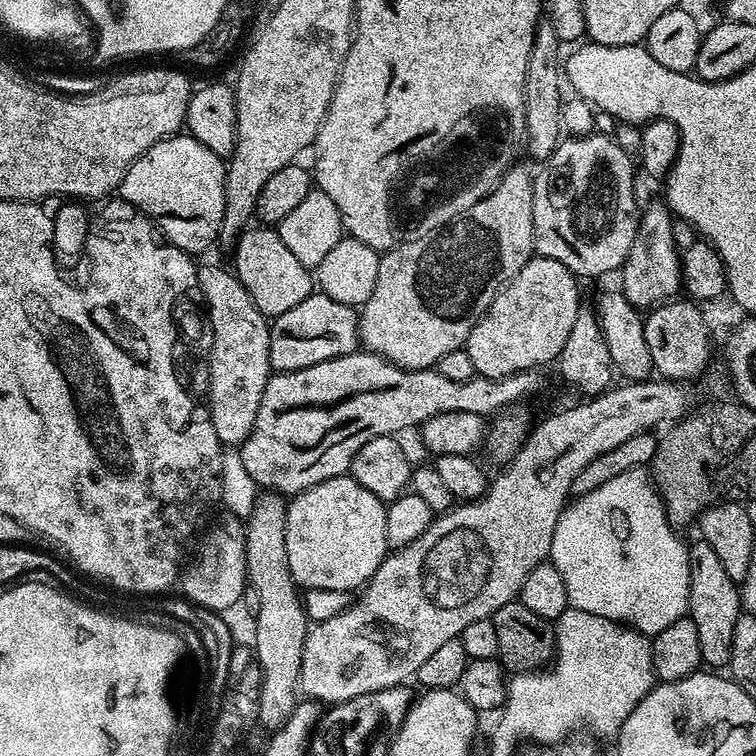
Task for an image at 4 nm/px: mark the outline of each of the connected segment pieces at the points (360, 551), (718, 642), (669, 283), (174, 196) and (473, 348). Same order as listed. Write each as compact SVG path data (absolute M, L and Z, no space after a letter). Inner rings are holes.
M350 474L335 476L310 490L299 492L287 501L286 558L290 562L290 574L294 582L304 590L342 590L352 592L364 585L378 570L378 566L390 549L386 542L386 504L378 500L366 486L362 486Z
M697 539L688 549L688 565L690 566L690 598L687 615L691 616L694 626L698 626L698 646L701 661L709 669L720 670L732 659L732 643L734 642L734 622L742 614L742 592L737 581L726 574L718 554L710 550L705 540Z
M660 202L641 211L639 226L634 243L630 246L626 262L620 269L622 285L620 290L625 298L639 308L652 308L668 299L673 299L683 285L682 258L676 248L674 218L667 207Z
M177 134L154 142L126 170L119 199L144 213L167 243L197 254L217 243L224 213L225 161L193 136Z
M539 254L518 270L514 279L494 298L490 310L470 330L466 350L474 362L476 376L497 380L510 374L543 369L543 364L559 361L562 346L570 338L574 318L582 306L577 277L562 262Z

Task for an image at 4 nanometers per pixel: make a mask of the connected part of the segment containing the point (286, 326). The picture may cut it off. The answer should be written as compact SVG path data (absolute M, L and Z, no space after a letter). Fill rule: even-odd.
M319 290L298 302L294 310L286 310L286 314L275 317L270 324L270 366L273 373L306 370L306 366L318 366L318 362L349 356L360 347L357 309L350 304L334 302L334 298Z

